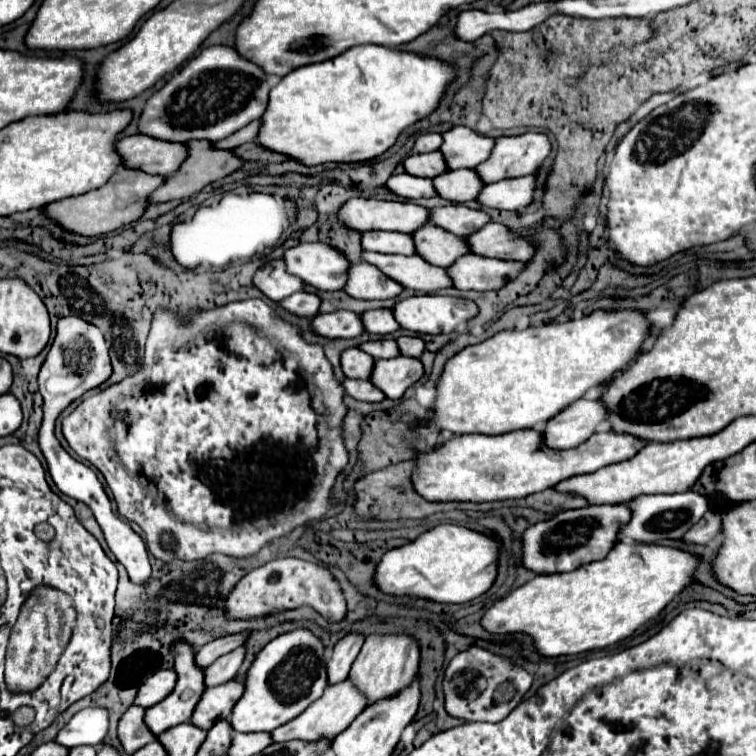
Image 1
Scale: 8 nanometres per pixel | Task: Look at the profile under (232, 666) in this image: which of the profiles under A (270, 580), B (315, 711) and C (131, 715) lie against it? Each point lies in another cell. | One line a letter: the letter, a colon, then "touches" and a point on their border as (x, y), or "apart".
A: apart
B: apart
C: apart

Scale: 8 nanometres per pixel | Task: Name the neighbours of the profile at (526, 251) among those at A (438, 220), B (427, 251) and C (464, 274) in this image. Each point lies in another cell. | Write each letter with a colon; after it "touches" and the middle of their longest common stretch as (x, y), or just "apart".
A: touches (476, 229)
B: touches (466, 245)
C: touches (496, 257)

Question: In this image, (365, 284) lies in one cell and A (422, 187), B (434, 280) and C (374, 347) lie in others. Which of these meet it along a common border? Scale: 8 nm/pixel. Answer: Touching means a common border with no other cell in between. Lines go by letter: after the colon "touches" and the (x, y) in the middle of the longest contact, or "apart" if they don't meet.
A: apart
B: touches (383, 273)
C: apart

